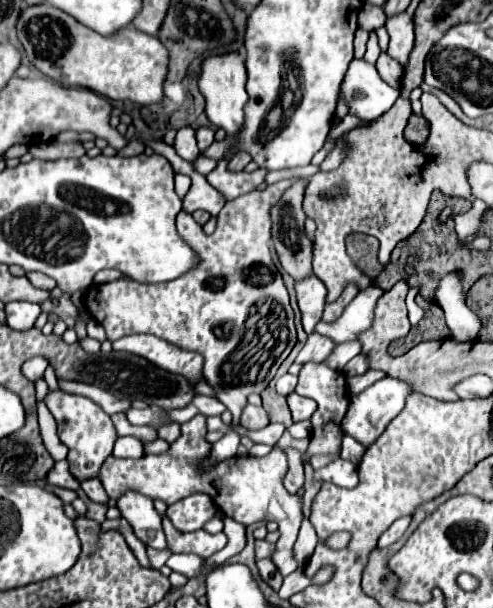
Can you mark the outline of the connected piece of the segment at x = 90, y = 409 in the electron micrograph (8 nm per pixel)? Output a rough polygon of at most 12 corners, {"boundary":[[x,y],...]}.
{"boundary":[[49,392],[67,462],[79,482],[97,476],[117,440],[89,398]]}

